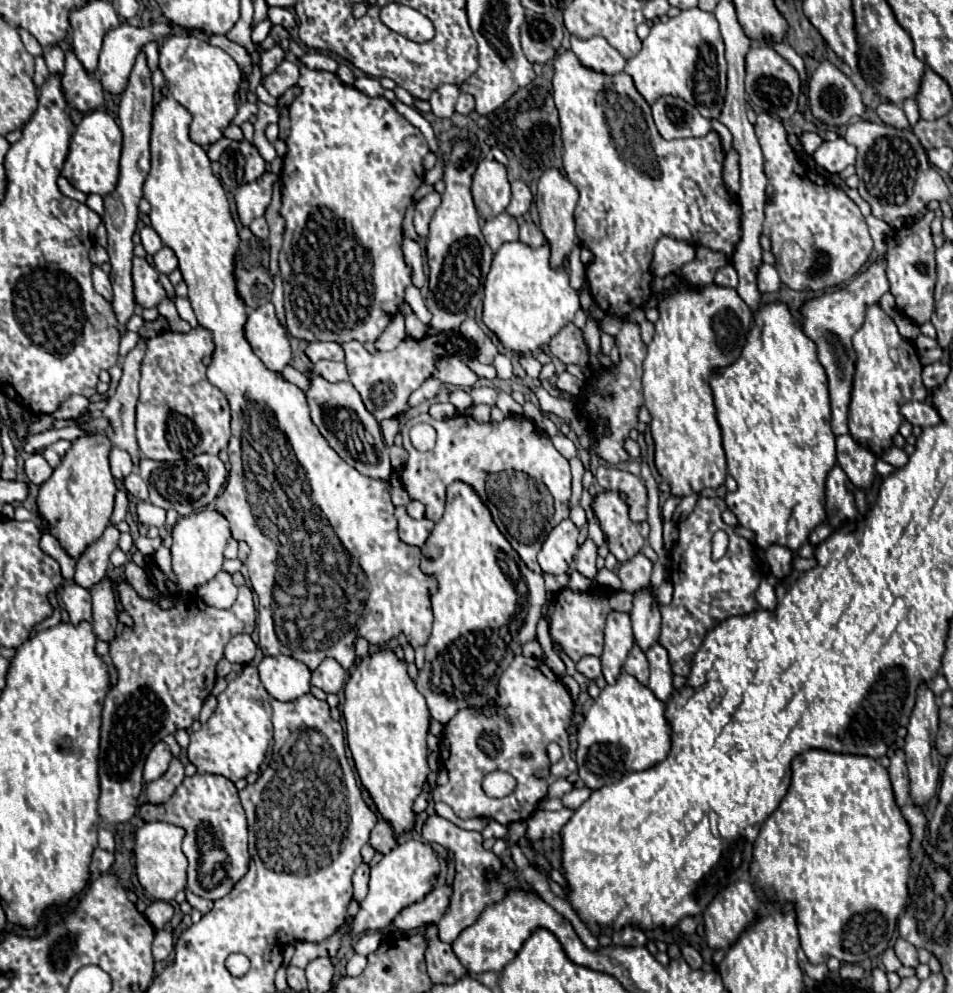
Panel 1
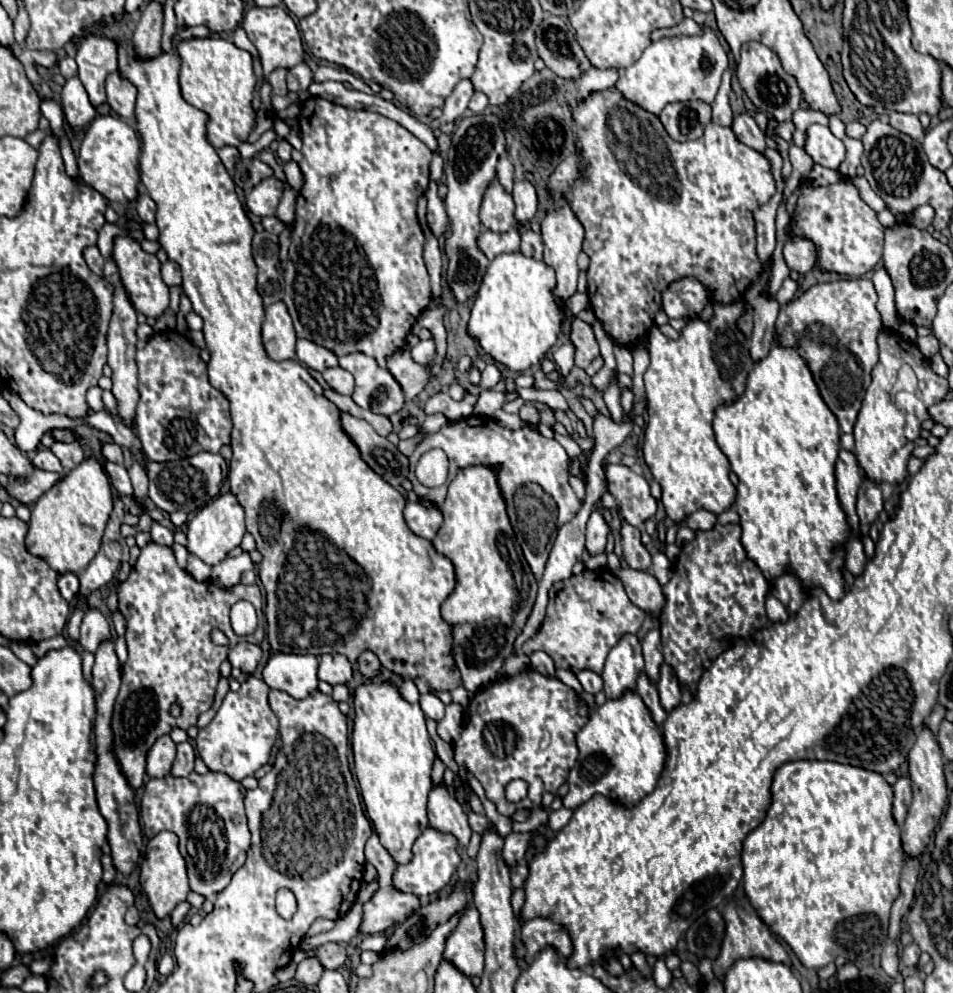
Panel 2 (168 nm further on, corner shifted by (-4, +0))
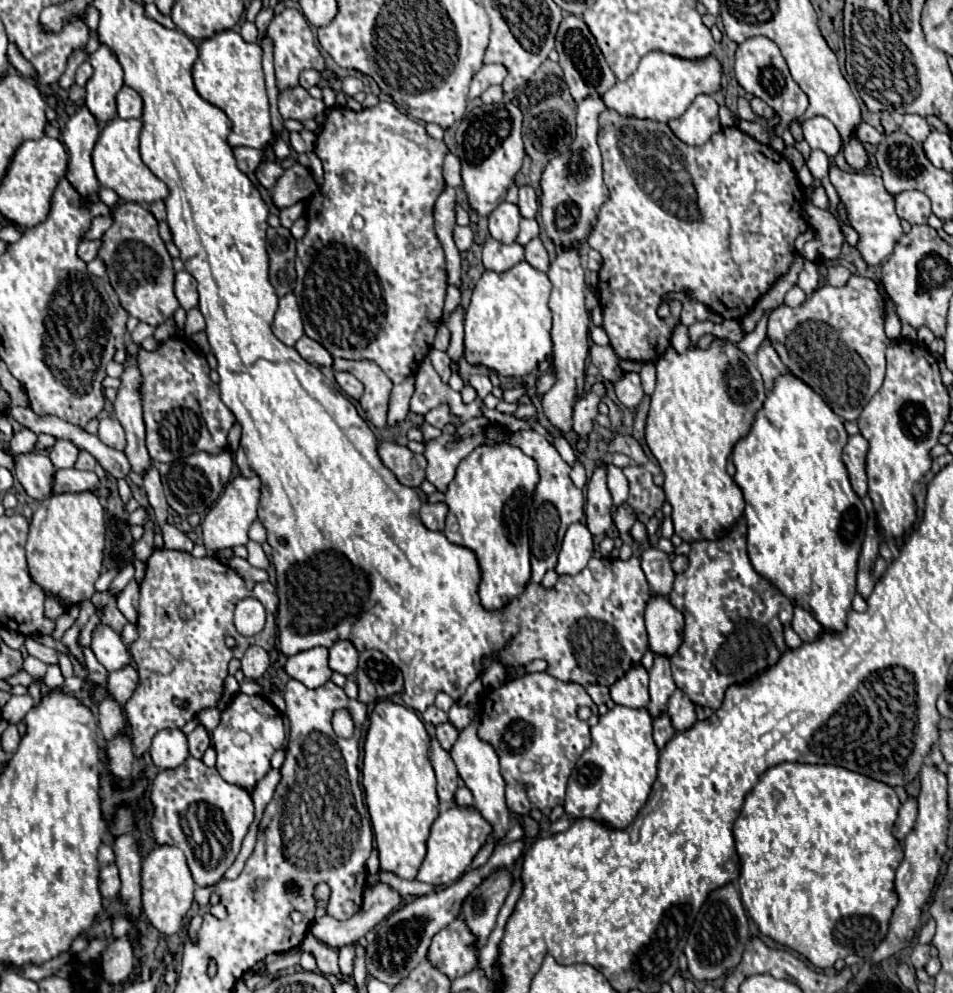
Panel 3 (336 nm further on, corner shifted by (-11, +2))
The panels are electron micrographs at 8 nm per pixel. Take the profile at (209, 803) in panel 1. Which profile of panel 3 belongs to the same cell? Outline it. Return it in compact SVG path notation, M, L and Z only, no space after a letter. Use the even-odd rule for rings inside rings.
M188 757L180 767L166 769L156 775L156 779L150 785L150 803L154 807L152 811L152 833L158 845L174 845L180 847L188 859L188 867L192 871L192 877L198 887L210 887L216 885L226 869L236 861L240 853L240 845L244 837L248 835L248 829L254 821L254 803L252 795L232 783L226 783L216 769L206 767L202 761Z

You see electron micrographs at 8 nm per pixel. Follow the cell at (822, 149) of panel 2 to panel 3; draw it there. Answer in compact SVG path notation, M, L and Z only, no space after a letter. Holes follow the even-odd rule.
M826 117L806 119L802 123L802 133L812 149L822 149L830 159L834 159L844 147L840 133L836 131L834 123L830 123Z

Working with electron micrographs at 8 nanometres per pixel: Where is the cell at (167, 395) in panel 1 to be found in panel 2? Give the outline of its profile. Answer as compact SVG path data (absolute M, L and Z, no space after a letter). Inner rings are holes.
M177 331L157 333L147 341L147 345L141 351L137 351L141 399L137 405L135 429L143 443L145 457L149 461L177 461L181 457L191 457L193 453L201 453L201 451L219 453L219 449L229 443L229 435L231 435L229 401L221 391L217 391L209 383L207 365L199 353L201 351Z

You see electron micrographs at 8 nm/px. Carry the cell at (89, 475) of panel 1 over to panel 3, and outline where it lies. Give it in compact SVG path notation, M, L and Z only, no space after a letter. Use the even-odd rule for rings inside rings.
M60 493L38 503L30 521L26 559L32 579L48 595L62 595L66 607L90 599L104 563L104 549L106 509L96 493Z

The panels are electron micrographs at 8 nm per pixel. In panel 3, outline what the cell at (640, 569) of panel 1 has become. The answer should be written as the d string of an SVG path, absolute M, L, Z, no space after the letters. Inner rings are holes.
M652 595L646 603L646 631L648 643L654 653L672 655L682 643L684 617L670 603L668 597Z

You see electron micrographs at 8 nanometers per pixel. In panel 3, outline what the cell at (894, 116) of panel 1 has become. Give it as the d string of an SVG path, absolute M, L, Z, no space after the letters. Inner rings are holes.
M904 115L904 123L900 127L918 143L924 143L924 139L930 135L930 127L920 115Z

